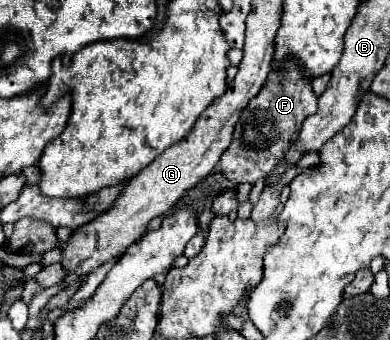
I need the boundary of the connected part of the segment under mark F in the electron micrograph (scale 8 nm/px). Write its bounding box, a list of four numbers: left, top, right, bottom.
[220,62,316,184]

